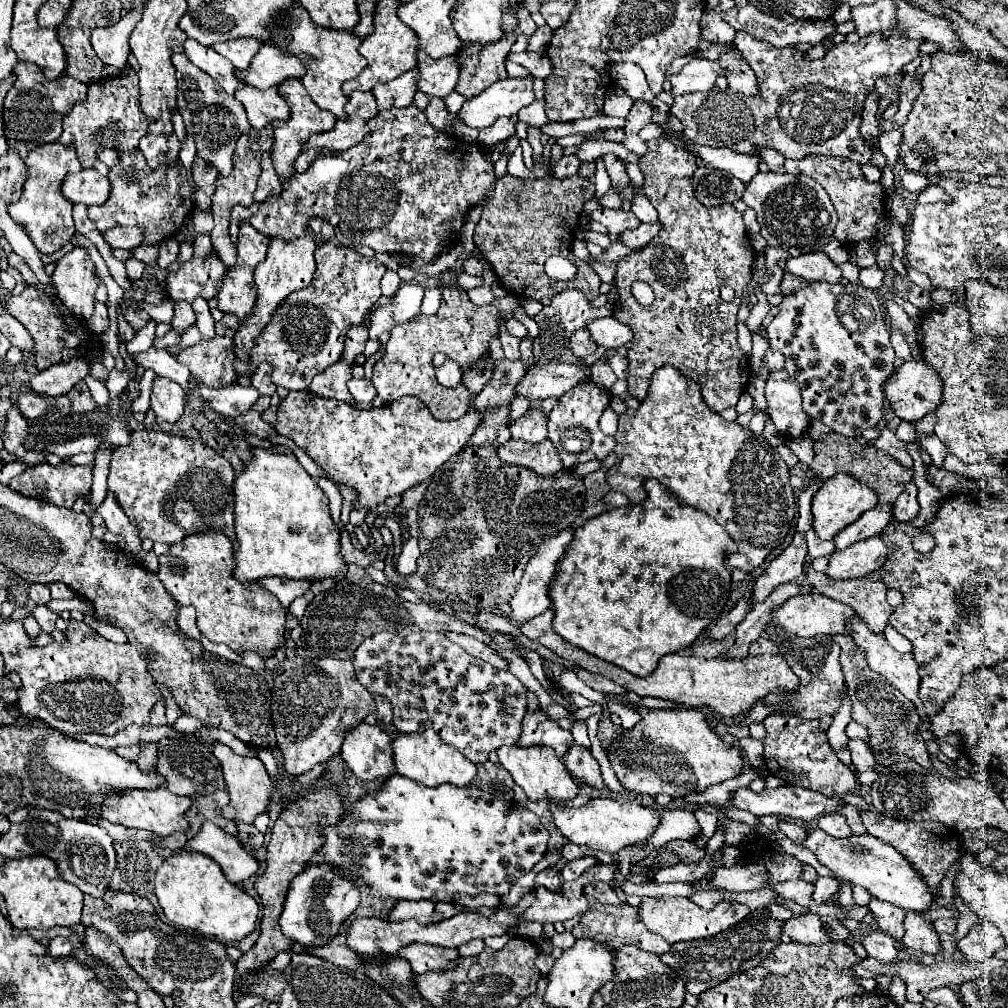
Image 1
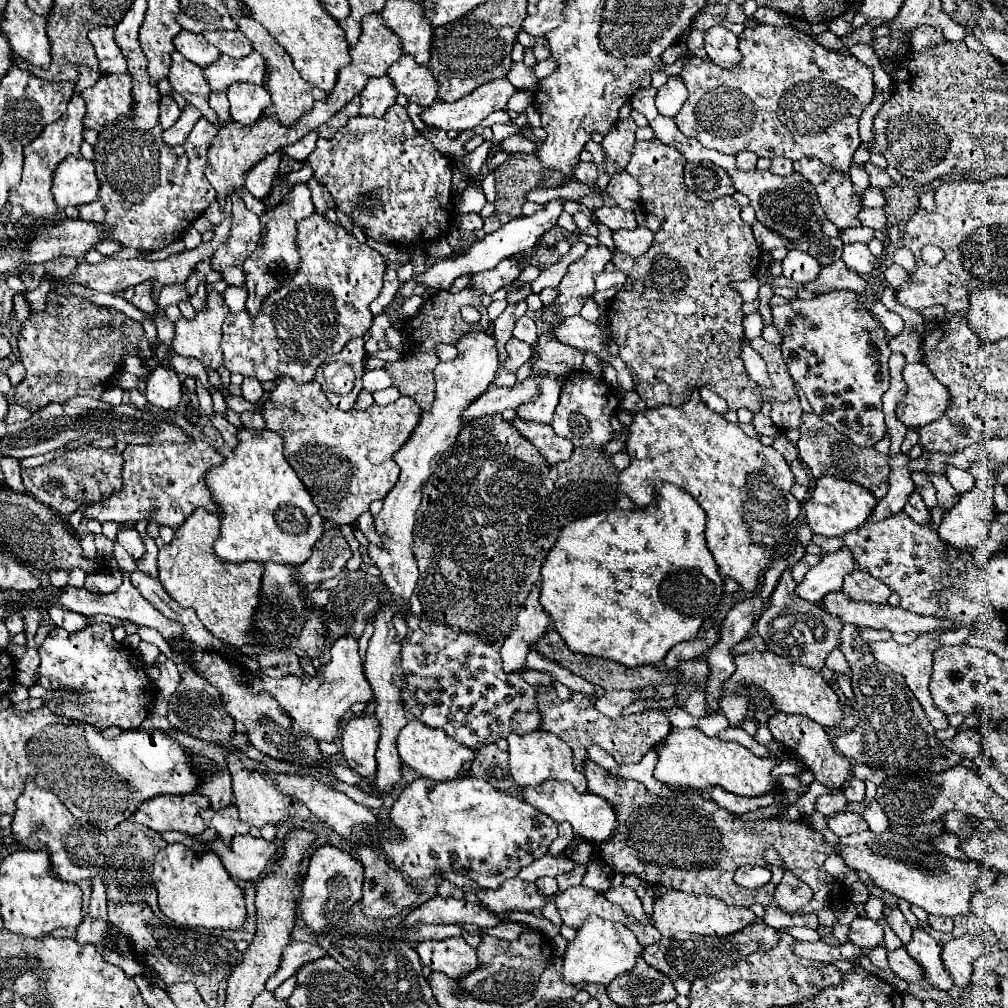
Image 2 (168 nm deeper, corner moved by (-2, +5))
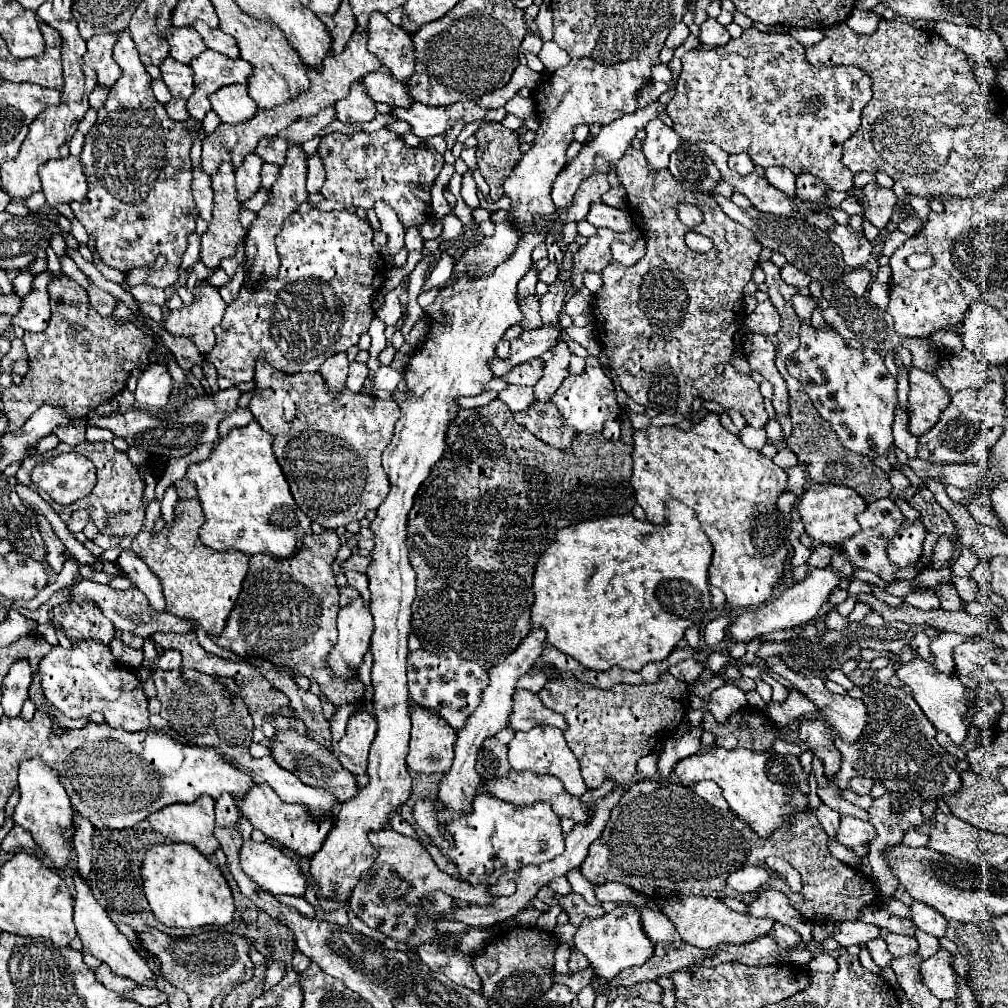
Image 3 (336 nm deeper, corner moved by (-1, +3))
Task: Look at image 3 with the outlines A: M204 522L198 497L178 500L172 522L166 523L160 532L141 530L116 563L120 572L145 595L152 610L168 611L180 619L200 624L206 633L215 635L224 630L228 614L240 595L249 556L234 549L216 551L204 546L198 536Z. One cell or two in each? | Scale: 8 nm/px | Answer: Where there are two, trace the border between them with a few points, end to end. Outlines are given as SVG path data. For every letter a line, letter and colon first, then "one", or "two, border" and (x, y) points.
A: two, border (129, 550), (159, 579), (165, 610)

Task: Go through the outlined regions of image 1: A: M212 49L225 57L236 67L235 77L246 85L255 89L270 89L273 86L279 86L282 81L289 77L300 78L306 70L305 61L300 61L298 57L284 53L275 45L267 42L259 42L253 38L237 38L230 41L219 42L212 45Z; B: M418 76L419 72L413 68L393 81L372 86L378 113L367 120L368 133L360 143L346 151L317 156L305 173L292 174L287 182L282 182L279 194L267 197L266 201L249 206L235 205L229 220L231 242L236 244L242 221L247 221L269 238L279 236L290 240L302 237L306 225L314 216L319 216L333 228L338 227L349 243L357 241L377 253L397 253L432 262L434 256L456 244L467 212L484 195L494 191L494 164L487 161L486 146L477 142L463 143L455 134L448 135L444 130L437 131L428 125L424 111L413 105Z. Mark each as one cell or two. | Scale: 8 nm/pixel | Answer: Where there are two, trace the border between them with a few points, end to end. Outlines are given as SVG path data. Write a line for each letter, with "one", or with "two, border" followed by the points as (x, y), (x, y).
A: two, border (262, 42), (246, 67), (243, 69), (236, 68)
B: two, border (412, 104), (388, 108), (378, 112)

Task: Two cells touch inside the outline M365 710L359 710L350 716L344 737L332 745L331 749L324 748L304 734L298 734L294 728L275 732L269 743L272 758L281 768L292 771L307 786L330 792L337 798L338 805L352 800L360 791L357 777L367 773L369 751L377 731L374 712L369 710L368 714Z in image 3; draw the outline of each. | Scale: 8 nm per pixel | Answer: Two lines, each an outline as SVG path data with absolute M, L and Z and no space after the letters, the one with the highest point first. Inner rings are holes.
M359 710L350 716L344 737L331 746L336 761L354 774L354 777L367 773L369 751L377 731L374 712L369 710L368 714L365 710Z
M294 728L275 732L269 744L271 756L281 768L292 771L307 786L327 790L337 798L338 805L358 795L360 787L357 784L357 777L336 761L336 756L332 754L331 749L324 748L304 734L298 734Z

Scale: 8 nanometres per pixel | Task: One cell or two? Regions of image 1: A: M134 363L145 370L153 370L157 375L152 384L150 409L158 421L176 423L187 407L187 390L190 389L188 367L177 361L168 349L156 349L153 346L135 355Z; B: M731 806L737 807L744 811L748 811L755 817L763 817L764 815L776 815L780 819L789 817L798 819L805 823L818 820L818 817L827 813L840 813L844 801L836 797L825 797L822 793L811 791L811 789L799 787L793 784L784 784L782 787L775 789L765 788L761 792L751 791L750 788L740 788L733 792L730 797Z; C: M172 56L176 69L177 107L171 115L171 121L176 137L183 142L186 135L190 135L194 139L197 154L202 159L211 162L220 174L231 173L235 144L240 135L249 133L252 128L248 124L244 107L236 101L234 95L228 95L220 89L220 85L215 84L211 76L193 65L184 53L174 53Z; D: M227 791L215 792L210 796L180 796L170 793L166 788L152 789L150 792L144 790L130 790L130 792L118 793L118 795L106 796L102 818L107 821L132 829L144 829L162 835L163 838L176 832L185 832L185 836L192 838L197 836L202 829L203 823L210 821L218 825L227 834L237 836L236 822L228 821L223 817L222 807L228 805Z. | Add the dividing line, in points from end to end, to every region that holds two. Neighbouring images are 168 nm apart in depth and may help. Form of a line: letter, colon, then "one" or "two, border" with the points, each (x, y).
A: two, border (157, 376), (165, 376), (173, 380), (186, 391)
B: one
C: two, border (177, 109), (182, 116), (186, 134)
D: two, border (192, 798), (192, 802), (185, 812), (189, 822), (186, 832)

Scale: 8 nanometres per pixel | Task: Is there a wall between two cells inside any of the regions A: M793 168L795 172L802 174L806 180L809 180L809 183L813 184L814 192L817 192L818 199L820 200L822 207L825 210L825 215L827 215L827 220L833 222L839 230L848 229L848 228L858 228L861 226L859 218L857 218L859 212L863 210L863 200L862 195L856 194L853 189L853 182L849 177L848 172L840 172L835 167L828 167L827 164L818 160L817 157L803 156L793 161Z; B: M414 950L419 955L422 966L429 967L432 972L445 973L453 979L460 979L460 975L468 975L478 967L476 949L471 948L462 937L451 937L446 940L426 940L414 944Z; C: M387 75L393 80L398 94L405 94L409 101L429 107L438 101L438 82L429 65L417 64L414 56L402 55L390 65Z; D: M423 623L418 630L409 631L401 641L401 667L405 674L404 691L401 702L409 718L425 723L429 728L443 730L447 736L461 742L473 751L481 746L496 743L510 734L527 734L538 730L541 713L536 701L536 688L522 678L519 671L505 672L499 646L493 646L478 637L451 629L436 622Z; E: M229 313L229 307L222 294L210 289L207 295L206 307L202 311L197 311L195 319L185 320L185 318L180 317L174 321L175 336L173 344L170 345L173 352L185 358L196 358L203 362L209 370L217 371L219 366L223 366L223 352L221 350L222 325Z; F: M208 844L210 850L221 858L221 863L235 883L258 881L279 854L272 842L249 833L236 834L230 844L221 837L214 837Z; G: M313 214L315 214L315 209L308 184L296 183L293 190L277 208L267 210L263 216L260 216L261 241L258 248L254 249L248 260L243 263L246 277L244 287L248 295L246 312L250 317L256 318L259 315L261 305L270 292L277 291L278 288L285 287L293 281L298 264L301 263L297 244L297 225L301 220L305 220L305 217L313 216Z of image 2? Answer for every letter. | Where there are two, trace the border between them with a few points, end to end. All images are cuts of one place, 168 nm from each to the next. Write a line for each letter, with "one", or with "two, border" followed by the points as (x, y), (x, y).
A: one
B: one
C: one
D: one
E: one
F: one
G: one

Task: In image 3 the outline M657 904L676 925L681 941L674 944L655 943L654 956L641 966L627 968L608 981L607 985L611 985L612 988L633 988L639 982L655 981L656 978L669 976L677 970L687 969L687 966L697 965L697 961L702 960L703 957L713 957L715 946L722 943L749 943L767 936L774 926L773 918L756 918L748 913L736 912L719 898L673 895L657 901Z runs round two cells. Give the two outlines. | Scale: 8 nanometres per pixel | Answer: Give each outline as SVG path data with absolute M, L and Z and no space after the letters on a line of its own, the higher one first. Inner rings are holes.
M673 895L665 900L657 901L657 904L663 913L666 913L668 919L676 925L681 941L702 950L713 949L722 943L749 943L767 936L774 926L773 918L756 918L748 913L736 912L719 898Z
M684 941L674 944L655 943L654 956L650 960L620 972L607 985L612 988L633 988L639 982L655 981L677 970L687 969L687 966L697 965L697 961L703 957L713 957L713 949L702 950Z

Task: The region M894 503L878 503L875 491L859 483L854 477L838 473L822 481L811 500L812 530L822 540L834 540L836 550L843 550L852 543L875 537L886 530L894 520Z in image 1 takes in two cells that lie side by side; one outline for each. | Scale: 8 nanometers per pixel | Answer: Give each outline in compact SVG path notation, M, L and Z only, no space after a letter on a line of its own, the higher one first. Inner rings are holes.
M838 473L822 481L811 500L811 514L813 514L812 530L816 537L822 540L834 540L835 535L845 527L857 521L865 511L875 507L878 503L875 491L859 483L854 477Z
M877 503L875 507L865 511L857 521L835 535L836 550L843 550L852 543L882 534L894 520L893 509L894 503Z

